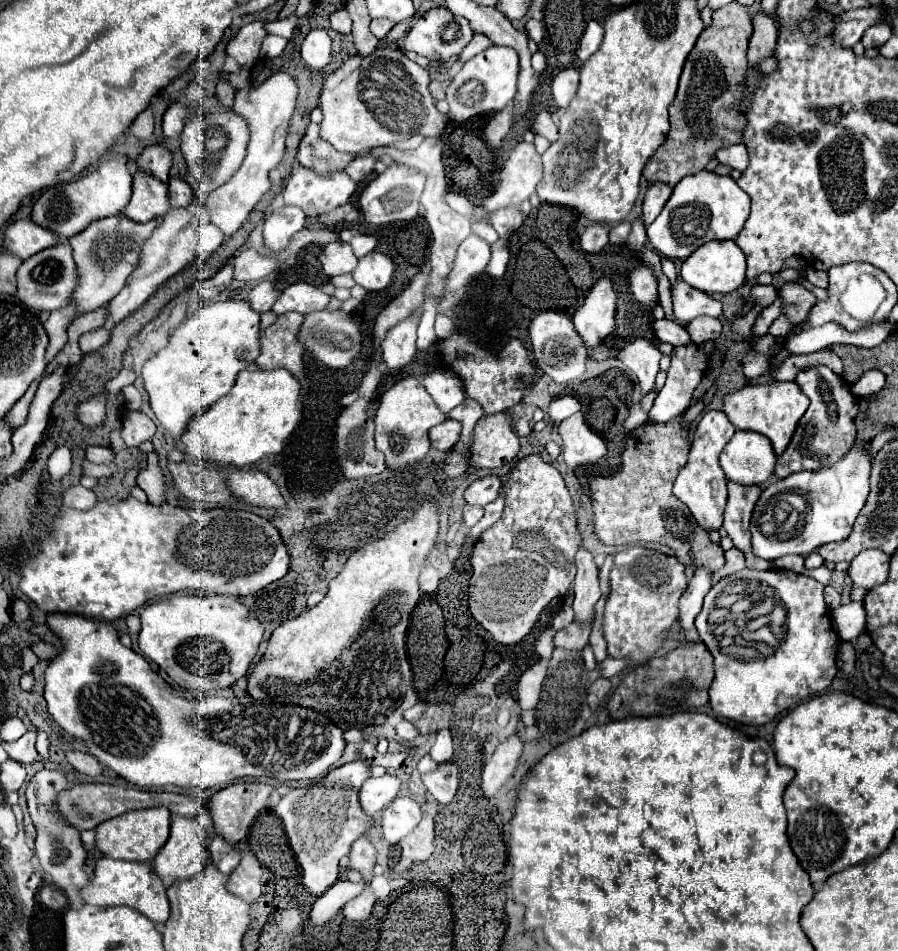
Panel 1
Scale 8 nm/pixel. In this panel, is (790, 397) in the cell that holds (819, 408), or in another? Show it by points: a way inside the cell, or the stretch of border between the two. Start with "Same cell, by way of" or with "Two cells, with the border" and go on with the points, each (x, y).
Two cells, with the border (777, 457), (781, 456), (789, 447), (798, 423), (810, 404), (809, 397), (795, 381)

